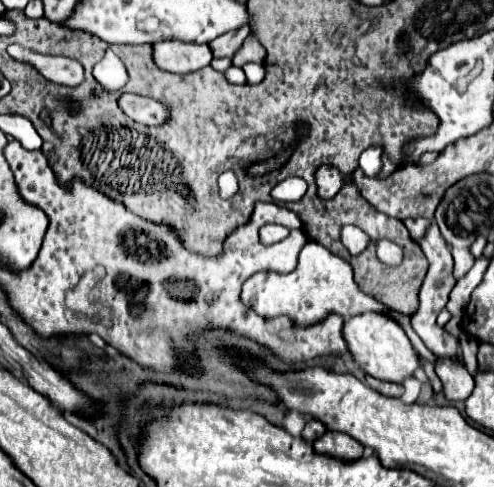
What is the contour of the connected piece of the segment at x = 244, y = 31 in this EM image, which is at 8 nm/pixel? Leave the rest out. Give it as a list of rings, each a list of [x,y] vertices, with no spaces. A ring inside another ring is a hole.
[[[241,26],[241,28],[237,28],[237,30],[227,32],[227,34],[219,36],[217,40],[213,40],[213,42],[211,42],[211,48],[213,48],[215,56],[233,56],[233,54],[241,48],[243,40],[245,40],[249,34],[251,34],[251,28]]]

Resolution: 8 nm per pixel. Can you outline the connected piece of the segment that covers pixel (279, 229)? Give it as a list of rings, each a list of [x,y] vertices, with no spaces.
[[[265,224],[261,230],[259,230],[259,236],[261,236],[261,242],[263,244],[273,244],[273,242],[281,242],[283,238],[287,238],[289,230],[285,226],[277,226],[277,224]]]

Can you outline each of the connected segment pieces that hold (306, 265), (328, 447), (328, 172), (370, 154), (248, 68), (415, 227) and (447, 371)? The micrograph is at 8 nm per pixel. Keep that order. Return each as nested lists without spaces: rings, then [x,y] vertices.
[[[305,244],[299,252],[297,268],[289,274],[275,272],[259,272],[245,280],[241,294],[241,302],[251,308],[255,314],[263,318],[289,316],[297,326],[313,326],[325,320],[331,314],[341,314],[343,318],[353,318],[363,312],[383,310],[375,298],[363,294],[353,282],[353,268],[341,256],[329,252],[319,244]]]
[[[325,432],[313,442],[313,448],[321,454],[329,454],[335,458],[345,458],[345,460],[357,460],[363,456],[363,446],[347,436],[345,432]]]
[[[326,165],[317,168],[317,172],[315,172],[315,182],[317,182],[319,198],[323,198],[323,200],[333,198],[333,196],[339,192],[341,184],[343,184],[341,174],[337,172],[337,168]]]
[[[368,148],[359,157],[359,168],[369,177],[377,176],[382,167],[381,155],[381,148]]]
[[[247,62],[243,70],[247,74],[247,82],[249,84],[259,84],[263,80],[263,76],[265,76],[265,70],[263,70],[261,62]]]
[[[405,220],[405,226],[411,232],[411,236],[421,236],[421,232],[425,232],[429,224],[431,220]]]
[[[439,358],[435,366],[447,400],[465,400],[473,392],[473,376],[461,358]]]

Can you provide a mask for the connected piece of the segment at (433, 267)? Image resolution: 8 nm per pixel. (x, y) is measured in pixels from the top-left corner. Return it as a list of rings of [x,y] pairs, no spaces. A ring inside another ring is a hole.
[[[435,222],[427,228],[427,248],[425,248],[425,236],[421,236],[415,242],[425,252],[425,258],[429,262],[429,270],[427,270],[427,276],[425,276],[421,288],[419,288],[419,308],[411,316],[411,326],[435,356],[455,356],[455,354],[459,354],[459,340],[437,324],[437,316],[439,316],[441,308],[445,308],[445,304],[449,300],[449,292],[455,286],[455,280],[453,280],[453,274],[451,274],[453,272],[453,258],[451,258],[449,246],[443,240],[443,236],[441,236]]]

